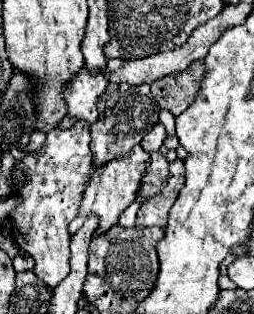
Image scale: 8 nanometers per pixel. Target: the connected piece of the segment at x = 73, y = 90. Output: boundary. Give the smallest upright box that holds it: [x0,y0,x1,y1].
[65,67,109,123]

